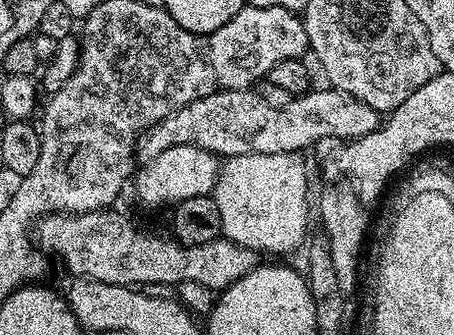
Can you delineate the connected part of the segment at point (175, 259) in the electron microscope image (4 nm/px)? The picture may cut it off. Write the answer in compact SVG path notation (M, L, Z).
M110 208L100 209L98 213L49 213L39 218L33 225L33 241L40 253L52 258L60 257L63 265L75 279L86 279L110 285L128 287L151 287L147 285L172 285L178 287L183 283L199 283L212 291L222 291L237 283L255 266L260 264L258 252L237 242L220 239L201 243L200 245L181 245L167 237L154 237L151 233L142 233L123 213L111 213Z

